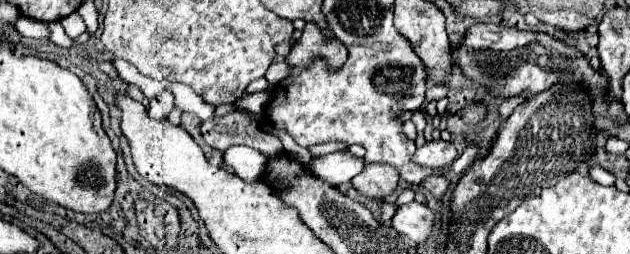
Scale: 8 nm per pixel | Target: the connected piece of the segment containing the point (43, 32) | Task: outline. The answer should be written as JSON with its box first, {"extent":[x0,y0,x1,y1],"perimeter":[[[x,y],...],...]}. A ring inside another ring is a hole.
{"extent":[16,16,50,40],"perimeter":[[[26,16],[18,18],[16,30],[26,38],[42,38],[42,40],[50,38],[50,30],[46,28],[46,24],[42,24],[38,20],[32,20],[32,18],[26,18]]]}

